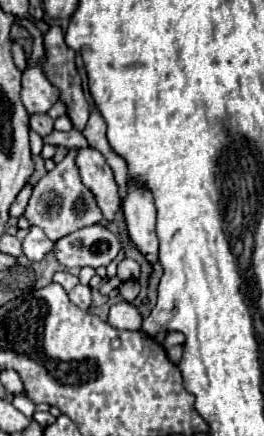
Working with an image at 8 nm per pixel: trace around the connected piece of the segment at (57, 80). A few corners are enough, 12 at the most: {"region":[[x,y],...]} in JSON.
{"region":[[59,26],[43,36],[47,62],[43,70],[61,90],[61,102],[73,128],[89,118],[75,52]]}

